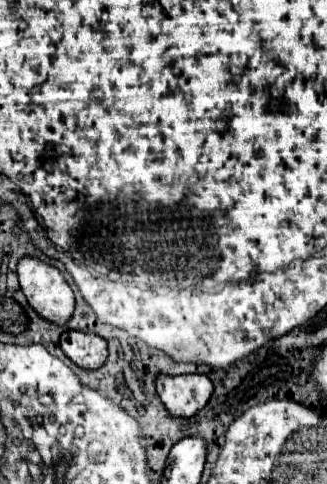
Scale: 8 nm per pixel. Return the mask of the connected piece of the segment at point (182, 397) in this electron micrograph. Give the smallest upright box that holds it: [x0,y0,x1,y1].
[156,375,212,417]

